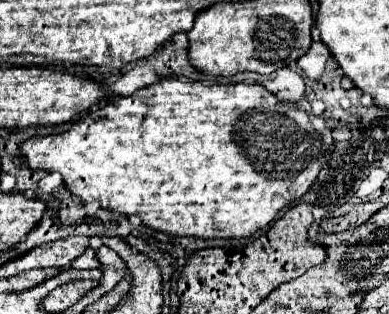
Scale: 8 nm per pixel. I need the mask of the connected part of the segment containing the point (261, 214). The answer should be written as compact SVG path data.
M163 77L155 85L149 85L145 89L139 89L131 97L114 96L108 101L111 106L111 114L106 118L88 113L71 125L69 131L61 135L51 137L33 137L21 145L21 153L25 155L31 169L43 169L43 171L59 171L63 175L65 187L83 199L83 203L99 203L103 209L111 209L123 215L139 215L143 223L155 231L163 231L177 237L203 237L203 239L241 239L249 237L255 231L267 227L271 221L275 221L277 213L287 207L291 201L303 197L313 181L317 179L319 171L323 169L323 157L329 153L333 139L331 139L331 127L327 125L327 119L323 115L313 115L309 109L309 103L297 101L281 101L271 91L267 91L263 85L203 85L203 83L183 83L175 77Z

